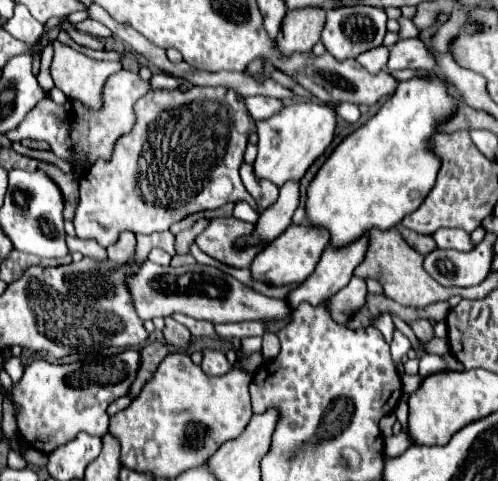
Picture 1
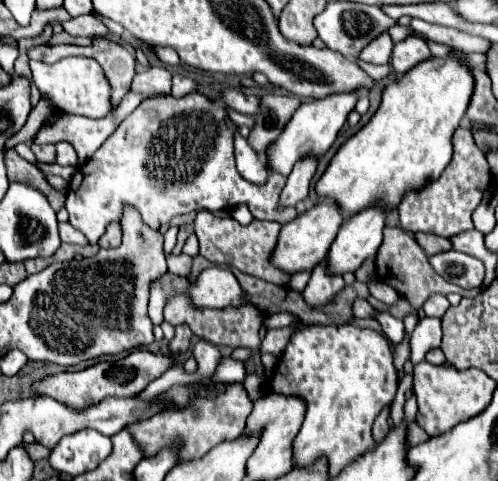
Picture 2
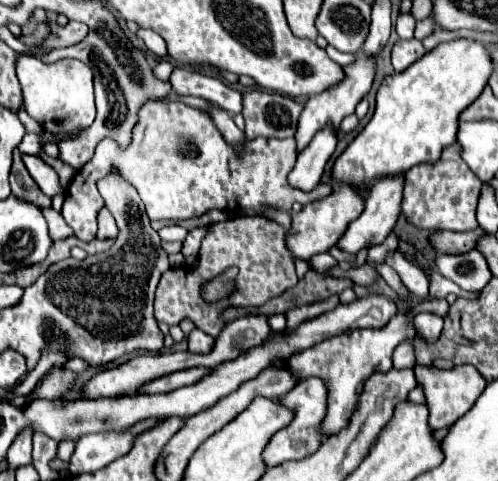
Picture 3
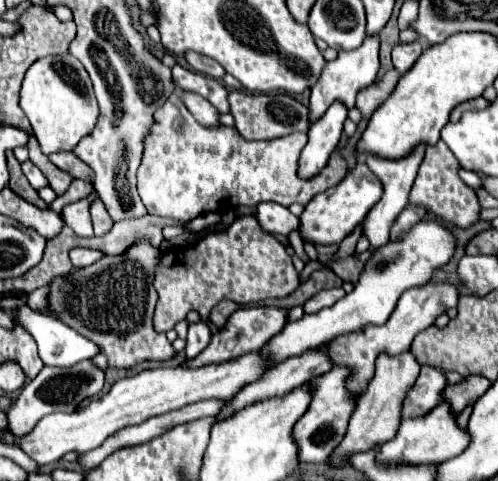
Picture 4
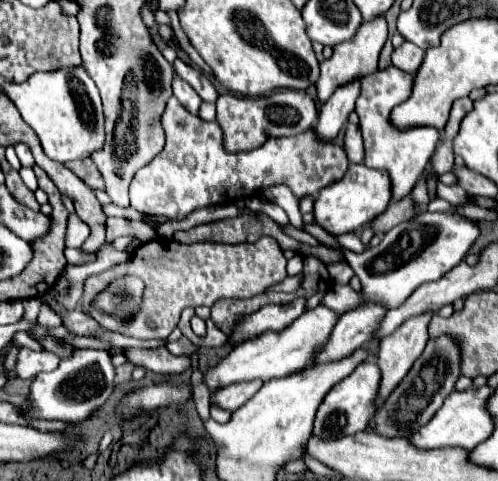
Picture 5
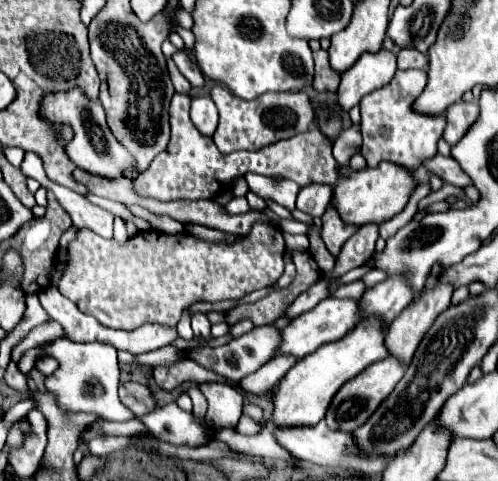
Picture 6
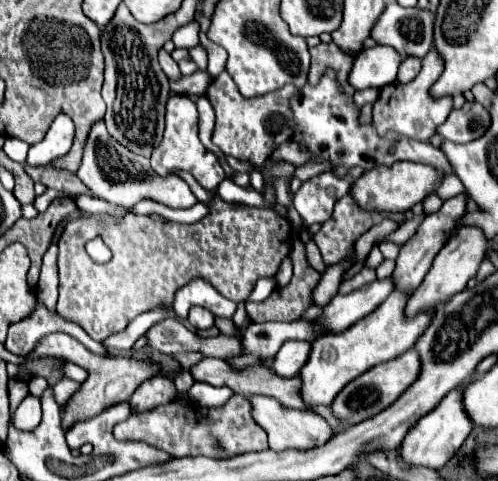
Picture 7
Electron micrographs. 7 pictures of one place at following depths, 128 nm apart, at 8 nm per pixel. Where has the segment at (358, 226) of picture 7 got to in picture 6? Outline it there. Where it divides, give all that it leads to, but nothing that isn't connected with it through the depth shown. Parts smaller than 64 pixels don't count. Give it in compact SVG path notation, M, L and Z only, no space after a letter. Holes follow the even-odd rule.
M330 204L322 216L322 240L328 248L328 252L337 256L345 242L358 230L354 224L342 224L342 218L338 216L334 204Z

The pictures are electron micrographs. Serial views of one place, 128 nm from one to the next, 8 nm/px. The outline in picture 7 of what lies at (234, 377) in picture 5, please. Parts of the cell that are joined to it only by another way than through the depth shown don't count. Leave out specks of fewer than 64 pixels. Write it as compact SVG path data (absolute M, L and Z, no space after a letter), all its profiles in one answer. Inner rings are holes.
M388 276L384 280L374 280L372 284L358 288L356 292L336 294L324 308L320 322L328 328L328 332L346 330L360 318L368 316L378 304L382 304L394 288L394 280L392 276Z

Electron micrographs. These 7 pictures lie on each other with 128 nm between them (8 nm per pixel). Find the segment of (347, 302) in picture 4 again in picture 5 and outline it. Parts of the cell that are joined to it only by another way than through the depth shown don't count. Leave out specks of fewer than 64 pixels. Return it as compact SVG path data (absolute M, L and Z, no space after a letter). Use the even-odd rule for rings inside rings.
M420 212L408 222L402 222L388 230L382 238L382 242L374 248L366 248L362 254L350 252L346 248L340 248L340 254L344 254L346 262L354 268L356 276L362 282L362 298L364 302L382 302L386 308L398 308L420 284L440 280L450 268L460 264L476 238L480 236L480 226L476 220L464 218L460 214L450 214L450 212Z

